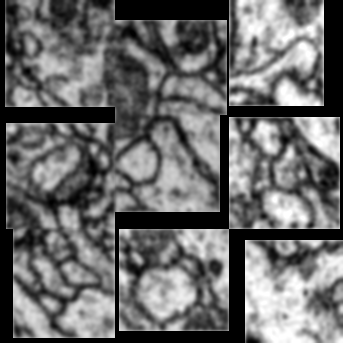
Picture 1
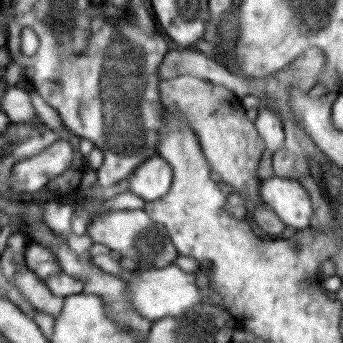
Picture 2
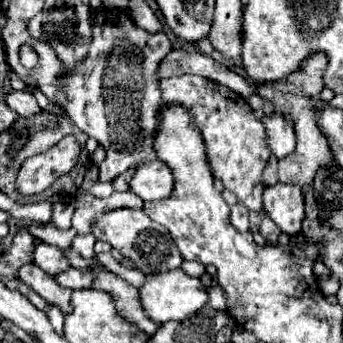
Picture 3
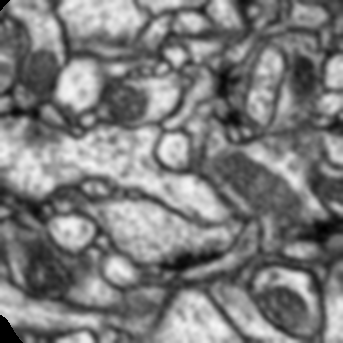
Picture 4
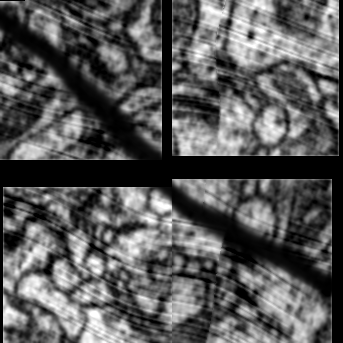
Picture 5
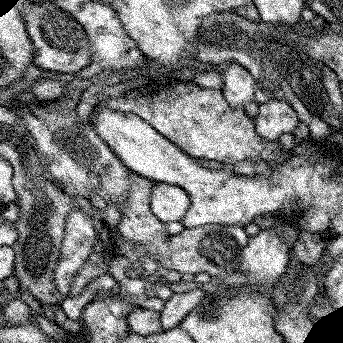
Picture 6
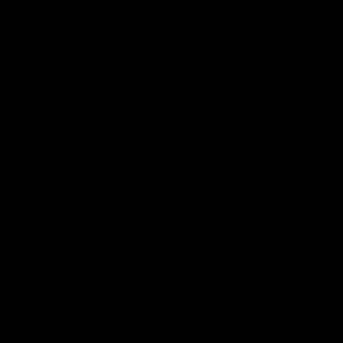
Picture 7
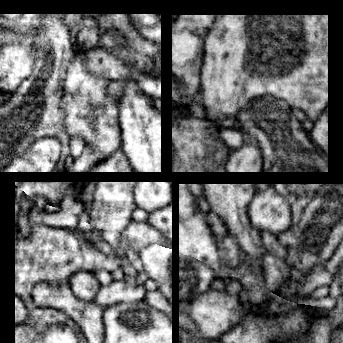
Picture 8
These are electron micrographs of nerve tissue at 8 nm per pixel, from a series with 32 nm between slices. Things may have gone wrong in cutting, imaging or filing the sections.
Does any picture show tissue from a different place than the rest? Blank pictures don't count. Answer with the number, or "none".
none

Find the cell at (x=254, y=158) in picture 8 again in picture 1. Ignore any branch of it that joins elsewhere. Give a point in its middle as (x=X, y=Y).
(x=266, y=132)

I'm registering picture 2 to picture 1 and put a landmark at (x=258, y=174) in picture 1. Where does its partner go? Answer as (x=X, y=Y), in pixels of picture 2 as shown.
(x=261, y=161)

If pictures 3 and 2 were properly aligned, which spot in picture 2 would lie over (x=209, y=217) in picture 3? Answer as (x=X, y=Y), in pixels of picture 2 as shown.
(x=202, y=207)

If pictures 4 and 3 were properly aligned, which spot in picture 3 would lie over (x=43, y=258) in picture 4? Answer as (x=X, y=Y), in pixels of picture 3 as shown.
(x=321, y=209)

